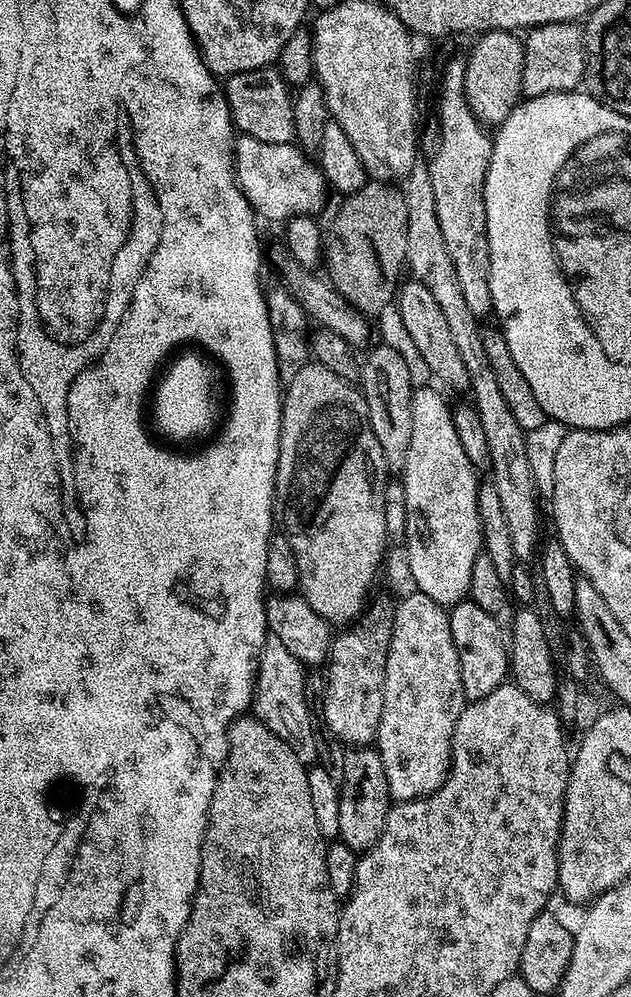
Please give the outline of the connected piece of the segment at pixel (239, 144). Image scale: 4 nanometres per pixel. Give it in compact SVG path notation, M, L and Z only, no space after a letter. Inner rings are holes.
M240 134L236 138L235 157L236 183L261 221L287 222L293 216L315 217L330 197L319 163L305 155L295 143L258 142L258 138Z

